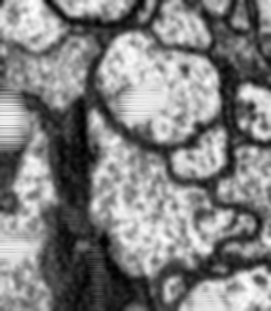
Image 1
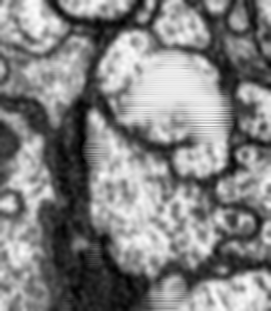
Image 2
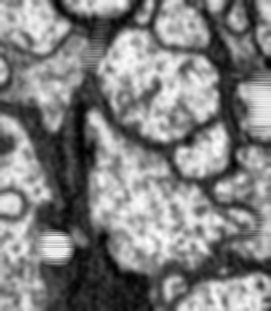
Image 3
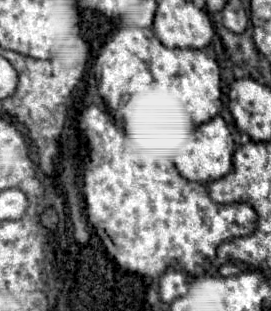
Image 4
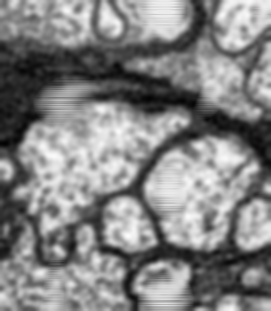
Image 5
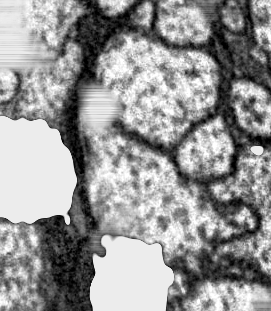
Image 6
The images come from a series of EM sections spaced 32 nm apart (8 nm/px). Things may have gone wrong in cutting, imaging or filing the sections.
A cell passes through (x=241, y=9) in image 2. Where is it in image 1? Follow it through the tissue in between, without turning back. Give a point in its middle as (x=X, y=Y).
(x=239, y=21)

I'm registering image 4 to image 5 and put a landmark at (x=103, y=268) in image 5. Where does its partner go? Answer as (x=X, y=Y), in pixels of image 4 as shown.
(x=252, y=168)

